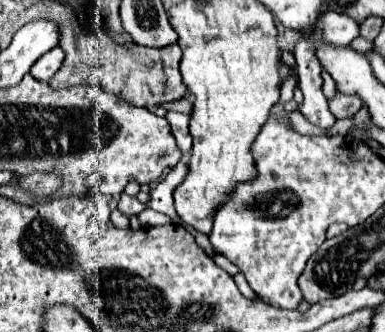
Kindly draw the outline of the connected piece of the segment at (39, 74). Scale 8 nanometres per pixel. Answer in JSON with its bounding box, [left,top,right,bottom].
[30,46,64,80]

